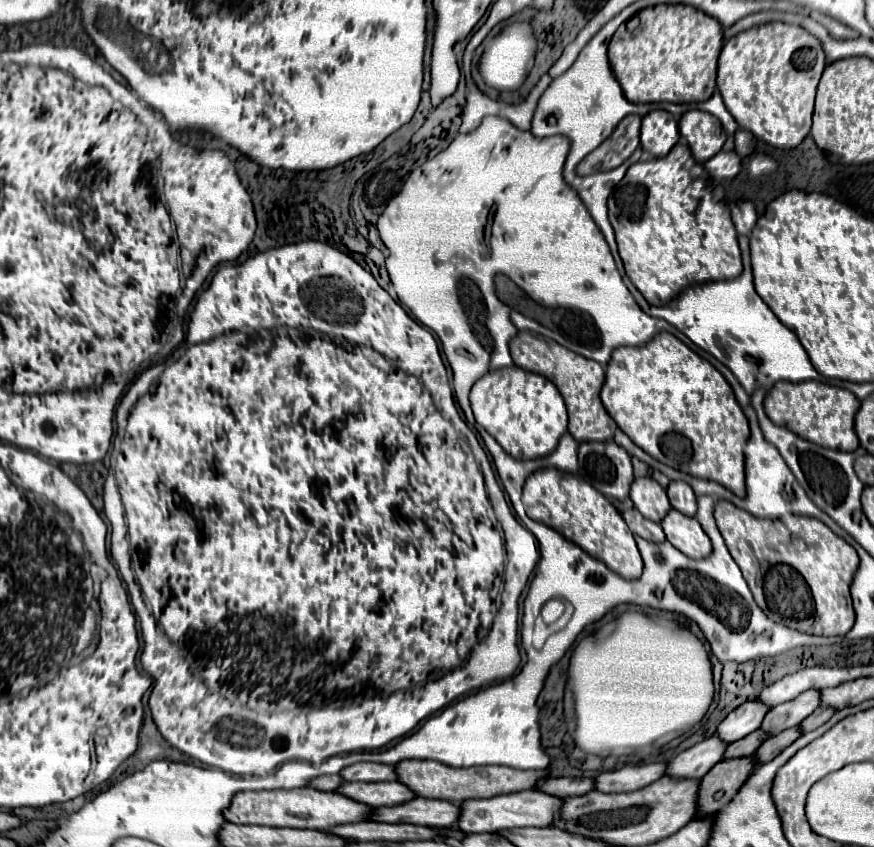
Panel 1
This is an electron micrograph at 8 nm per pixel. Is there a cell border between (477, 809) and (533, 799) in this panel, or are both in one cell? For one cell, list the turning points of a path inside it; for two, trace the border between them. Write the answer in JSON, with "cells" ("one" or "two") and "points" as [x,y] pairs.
{"cells":"one","points":[[505,801]]}

